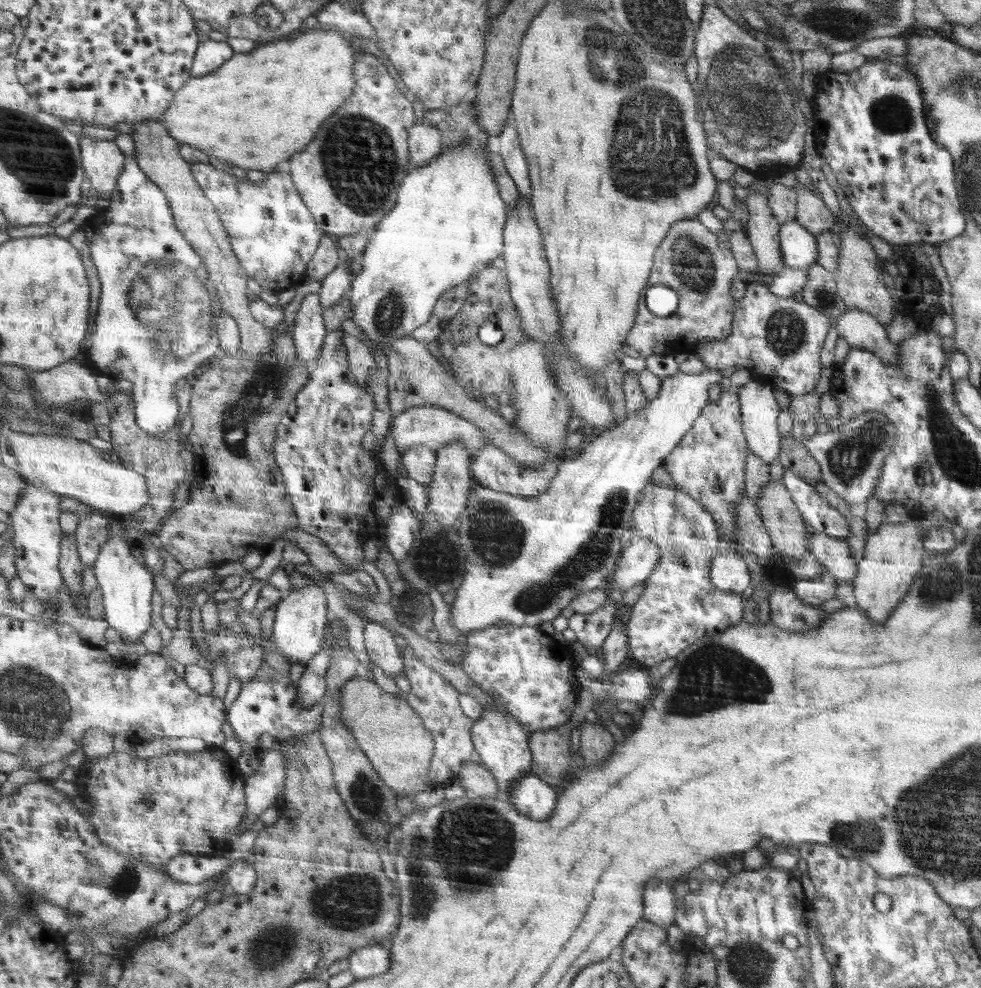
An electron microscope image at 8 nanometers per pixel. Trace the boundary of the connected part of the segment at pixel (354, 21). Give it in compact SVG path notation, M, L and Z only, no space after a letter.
M331 2L315 18L319 20L321 30L341 32L345 36L357 34L357 36L363 36L363 38L369 38L369 40L377 38L367 16L363 16L361 10L355 10L355 12L345 10L345 4L339 4L339 2Z

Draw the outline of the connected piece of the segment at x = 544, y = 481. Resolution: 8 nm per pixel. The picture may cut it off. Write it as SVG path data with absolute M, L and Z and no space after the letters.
M487 444L481 452L471 454L471 456L473 456L473 478L475 478L477 486L487 486L487 488L493 488L497 492L513 494L517 498L533 498L533 496L545 494L547 488L551 486L555 474L559 472L559 468L555 464L555 458L551 460L551 464L547 464L547 470L545 472L531 472L531 470L525 470L505 450L497 448L497 446L491 446L491 444Z

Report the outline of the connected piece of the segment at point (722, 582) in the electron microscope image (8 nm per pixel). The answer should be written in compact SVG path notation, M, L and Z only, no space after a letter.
M719 550L719 556L711 564L711 582L715 588L735 596L749 588L749 574L741 554Z

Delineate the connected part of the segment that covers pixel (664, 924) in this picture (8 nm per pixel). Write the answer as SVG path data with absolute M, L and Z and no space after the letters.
M649 880L647 890L643 890L643 918L663 930L673 924L673 886Z

